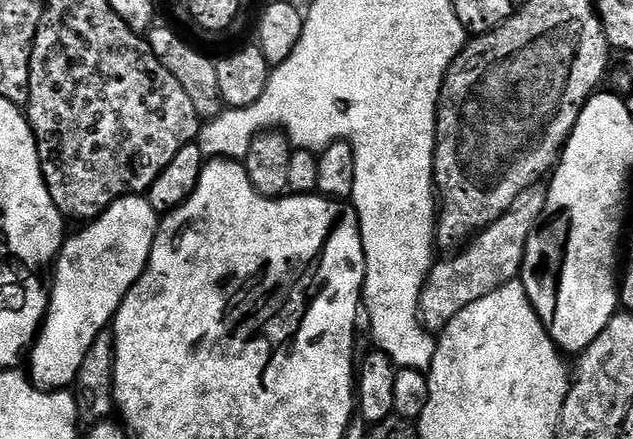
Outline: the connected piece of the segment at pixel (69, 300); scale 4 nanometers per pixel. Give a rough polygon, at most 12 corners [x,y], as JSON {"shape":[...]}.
{"shape":[[143,195],[64,238],[36,387],[67,389],[149,261]]}

